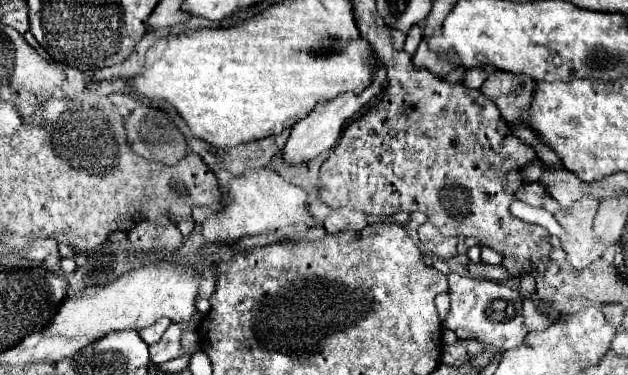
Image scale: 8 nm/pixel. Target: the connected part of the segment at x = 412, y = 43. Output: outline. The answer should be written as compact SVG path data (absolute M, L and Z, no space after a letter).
M414 25L414 27L412 27L412 33L406 37L404 51L406 51L408 55L414 55L416 49L418 49L418 45L420 45L420 41L422 41L422 27Z

